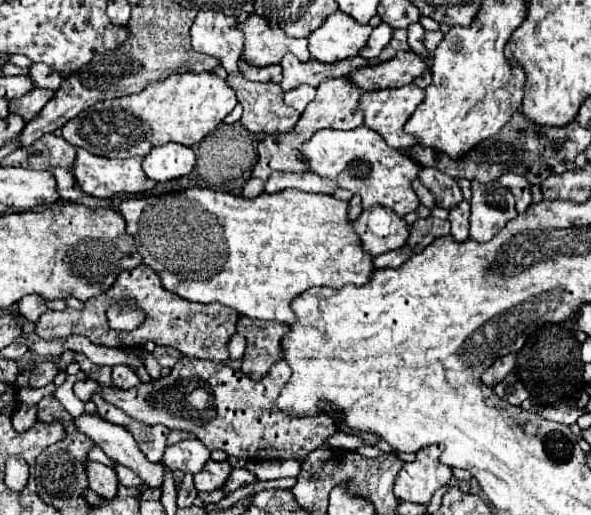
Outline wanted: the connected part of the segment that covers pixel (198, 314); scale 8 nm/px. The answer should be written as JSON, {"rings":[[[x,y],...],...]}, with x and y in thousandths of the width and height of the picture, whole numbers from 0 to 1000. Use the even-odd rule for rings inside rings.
{"rings":[[[235,513],[225,524],[212,524],[191,555],[174,567],[171,575],[157,579],[147,586],[147,598],[134,606],[134,621],[127,617],[127,606],[93,606],[80,602],[63,625],[59,625],[59,649],[73,660],[93,660],[93,656],[113,656],[120,649],[137,649],[151,656],[164,672],[181,672],[181,676],[239,676],[252,660],[272,672],[293,672],[313,691],[327,695],[354,695],[364,703],[384,703],[384,660],[387,652],[398,649],[398,625],[401,625],[401,602],[387,602],[384,594],[367,594],[367,590],[340,590],[340,586],[323,586],[313,583],[293,567],[283,567],[272,548],[269,532],[255,524],[245,513]],[[212,583],[228,583],[232,598],[242,598],[245,621],[235,637],[205,645],[205,641],[188,641],[181,629],[181,598],[191,590],[205,590]]]}

